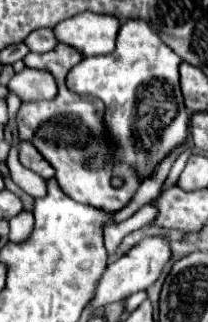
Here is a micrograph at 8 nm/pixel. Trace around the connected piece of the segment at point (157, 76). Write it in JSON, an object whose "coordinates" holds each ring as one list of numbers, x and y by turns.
{"coordinates":[[131,18,119,30,115,52,83,58,67,74,69,90,103,100,105,124,113,142,117,142,115,158,137,166,143,176,149,176,189,136,189,118,179,88,181,62,145,20]]}

